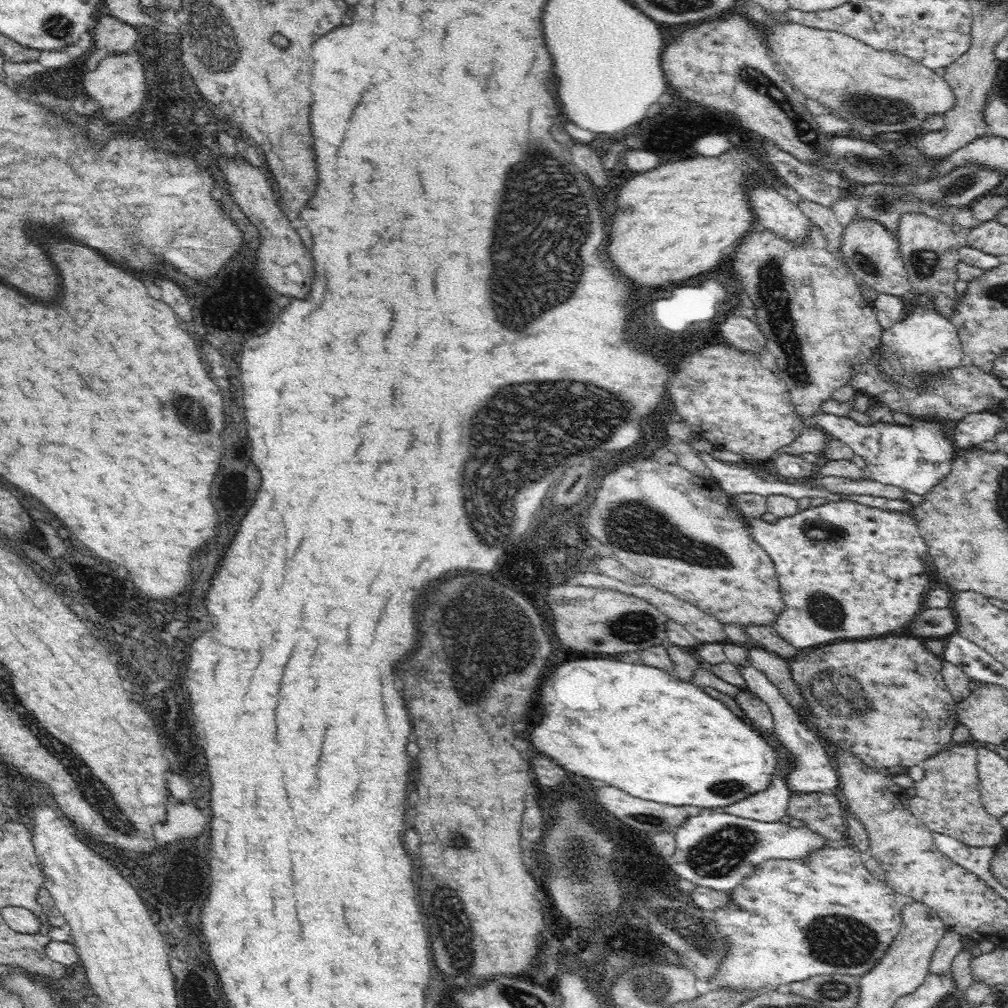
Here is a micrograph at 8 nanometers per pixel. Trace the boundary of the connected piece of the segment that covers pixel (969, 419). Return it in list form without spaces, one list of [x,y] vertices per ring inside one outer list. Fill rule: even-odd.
[[[977,411],[953,423],[953,444],[960,451],[975,448],[985,440],[993,440],[999,430],[1007,428],[999,414]]]

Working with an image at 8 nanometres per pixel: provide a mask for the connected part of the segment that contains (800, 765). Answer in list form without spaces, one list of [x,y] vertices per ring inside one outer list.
[[[750,665],[738,666],[740,675],[746,681],[747,689],[766,702],[773,715],[775,737],[784,746],[785,757],[791,760],[792,770],[787,773],[785,781],[792,793],[829,793],[840,788],[840,775],[836,771],[835,763],[830,757],[826,746],[813,728],[795,710],[794,707],[783,697],[780,690],[757,668]]]

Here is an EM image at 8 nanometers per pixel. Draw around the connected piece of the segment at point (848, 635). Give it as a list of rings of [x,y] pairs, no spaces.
[[[840,500],[831,503],[814,503],[798,514],[779,518],[776,523],[764,521],[761,517],[743,516],[743,520],[747,526],[748,534],[751,534],[751,537],[759,543],[764,552],[767,552],[772,559],[779,580],[784,610],[772,622],[772,626],[783,640],[786,640],[788,644],[798,650],[809,651],[818,648],[820,645],[827,645],[837,641],[864,640],[887,636],[888,634],[893,634],[898,629],[902,629],[904,625],[907,625],[908,622],[915,619],[926,609],[925,595],[928,591],[930,580],[928,580],[928,574],[924,570],[922,556],[928,553],[927,546],[914,517],[904,516],[904,512],[884,512],[882,509],[867,507],[866,505],[848,500]]]

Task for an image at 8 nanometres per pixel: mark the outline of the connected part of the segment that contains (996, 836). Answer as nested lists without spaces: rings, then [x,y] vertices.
[[[954,744],[933,758],[922,761],[920,766],[926,769],[926,778],[916,781],[916,788],[908,797],[908,808],[926,824],[926,828],[977,847],[994,847],[1004,838],[1005,828],[999,818],[985,812],[979,800],[977,750]]]

